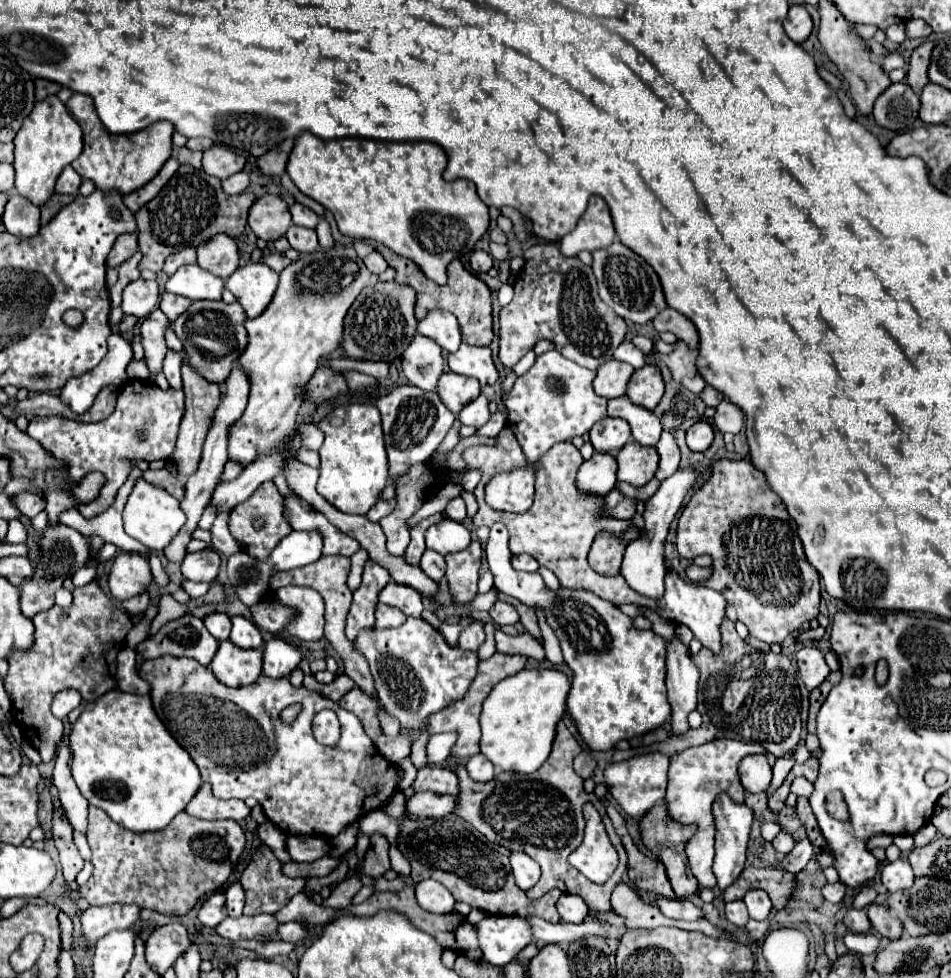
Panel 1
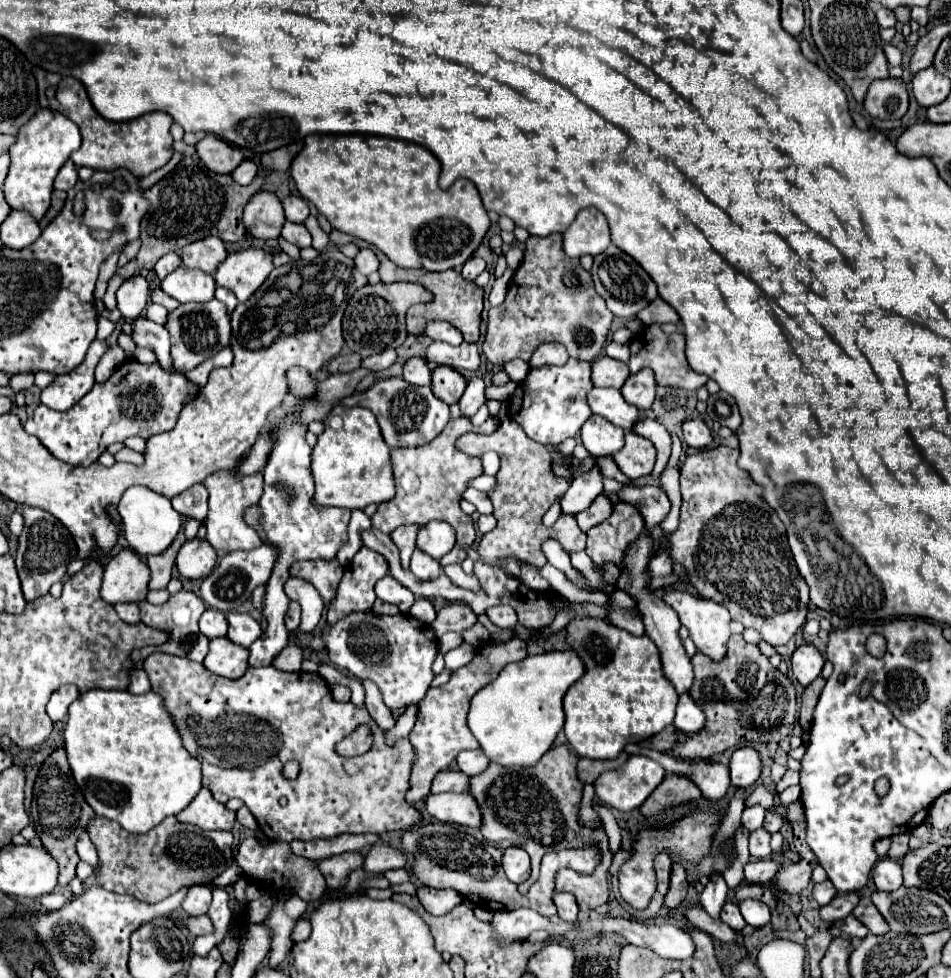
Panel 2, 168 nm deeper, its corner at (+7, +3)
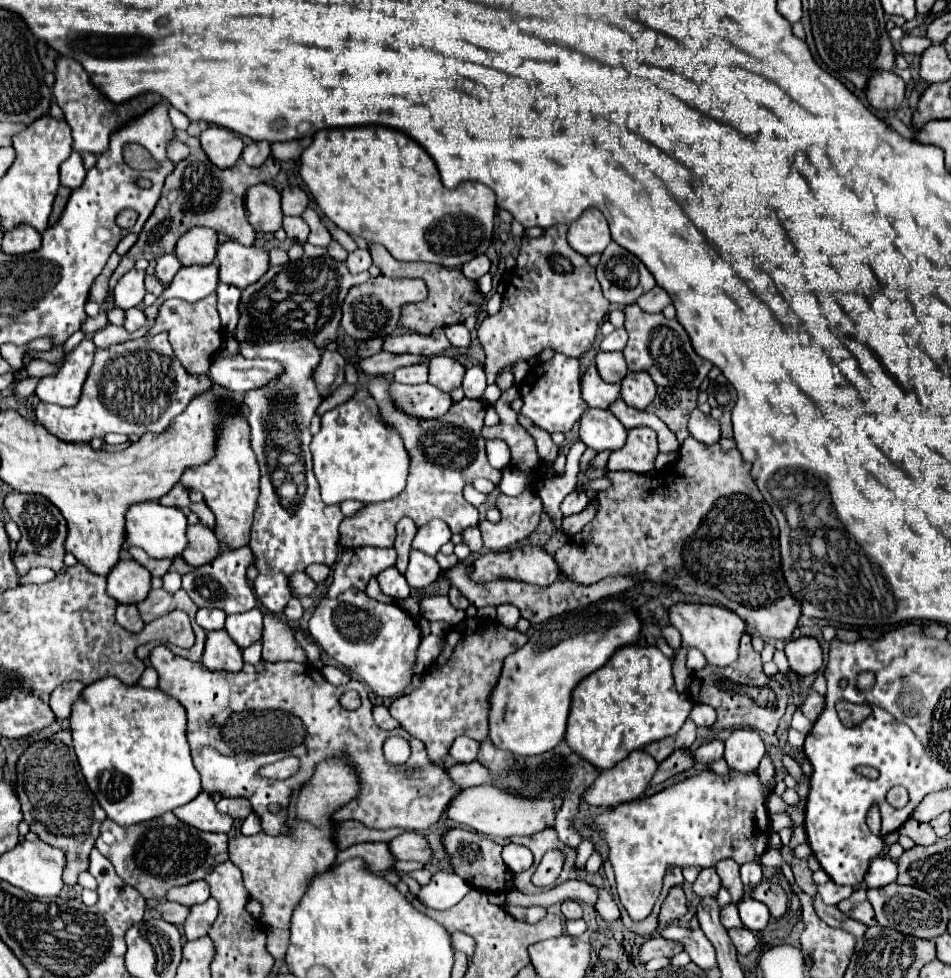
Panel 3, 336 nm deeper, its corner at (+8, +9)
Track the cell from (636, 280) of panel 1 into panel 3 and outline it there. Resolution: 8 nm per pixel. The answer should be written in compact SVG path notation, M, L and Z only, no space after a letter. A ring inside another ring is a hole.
M611 242L601 254L597 264L597 280L603 288L603 296L611 304L619 306L635 304L639 296L655 288L655 278L645 264L615 242Z

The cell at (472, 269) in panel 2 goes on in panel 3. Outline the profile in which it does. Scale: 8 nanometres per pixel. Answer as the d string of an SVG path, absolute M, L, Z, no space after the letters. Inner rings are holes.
M475 256L473 260L463 264L463 274L469 280L477 280L487 272L489 272L489 258L487 256Z

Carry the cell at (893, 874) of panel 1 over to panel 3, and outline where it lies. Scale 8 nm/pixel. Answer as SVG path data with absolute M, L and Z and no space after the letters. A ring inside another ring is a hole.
M879 856L871 862L865 874L865 884L869 888L879 888L895 882L895 878L897 878L897 864L889 856Z

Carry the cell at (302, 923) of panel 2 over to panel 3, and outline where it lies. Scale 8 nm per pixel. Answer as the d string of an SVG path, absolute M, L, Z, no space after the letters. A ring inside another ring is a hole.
M343 760L321 762L317 766L311 782L305 784L293 796L293 800L289 804L289 826L291 826L289 836L269 836L265 832L259 832L255 836L237 836L237 838L229 840L229 860L241 870L243 882L247 886L249 894L263 904L261 916L267 922L267 950L273 954L273 958L285 956L285 950L289 946L289 920L291 920L291 914L293 914L295 906L299 904L301 896L305 894L307 886L313 882L315 876L319 876L319 872L321 874L327 872L331 868L331 864L335 862L337 848L331 840L331 826L333 826L333 822L329 820L331 814L355 796L357 796L357 776L355 776L353 768Z

